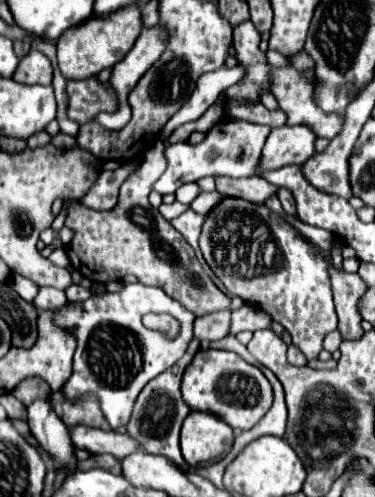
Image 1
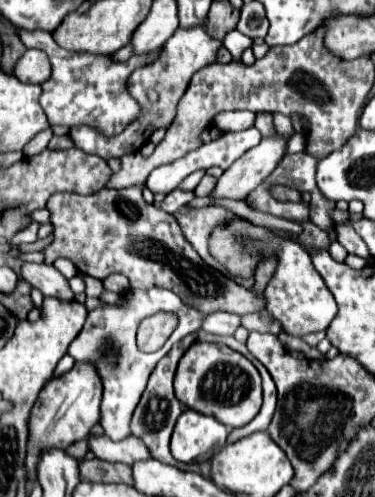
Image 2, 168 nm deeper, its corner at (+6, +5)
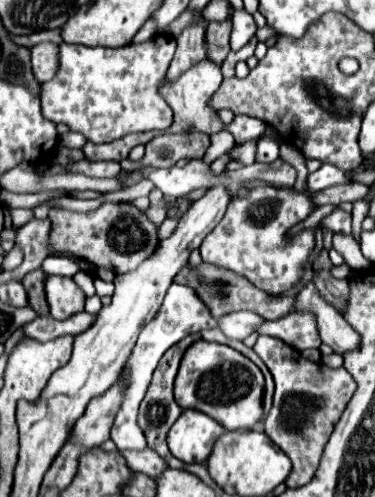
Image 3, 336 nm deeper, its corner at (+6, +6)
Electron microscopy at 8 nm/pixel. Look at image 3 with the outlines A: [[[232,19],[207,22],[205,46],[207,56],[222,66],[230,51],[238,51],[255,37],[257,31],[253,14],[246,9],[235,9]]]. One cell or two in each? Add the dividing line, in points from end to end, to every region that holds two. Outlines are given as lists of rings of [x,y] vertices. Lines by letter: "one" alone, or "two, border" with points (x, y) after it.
A: two, border (231, 19), (232, 26), (229, 37), (231, 50)

